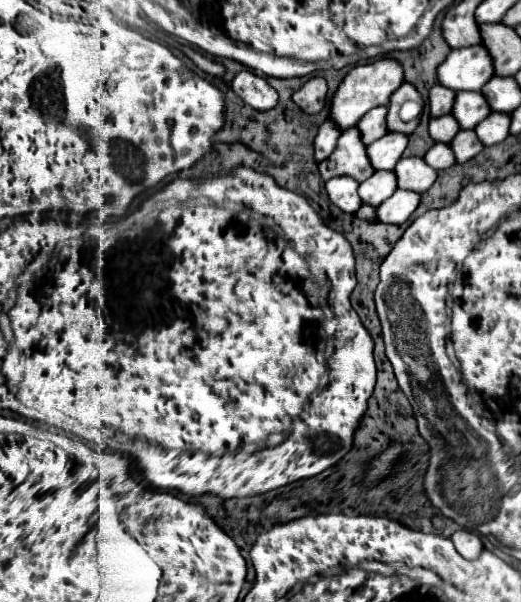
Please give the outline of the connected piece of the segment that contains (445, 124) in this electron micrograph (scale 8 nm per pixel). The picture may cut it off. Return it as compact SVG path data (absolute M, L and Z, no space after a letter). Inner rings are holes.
M451 113L443 115L443 117L433 117L429 121L429 135L435 141L451 141L455 135L459 133L459 123L455 121L455 117Z

